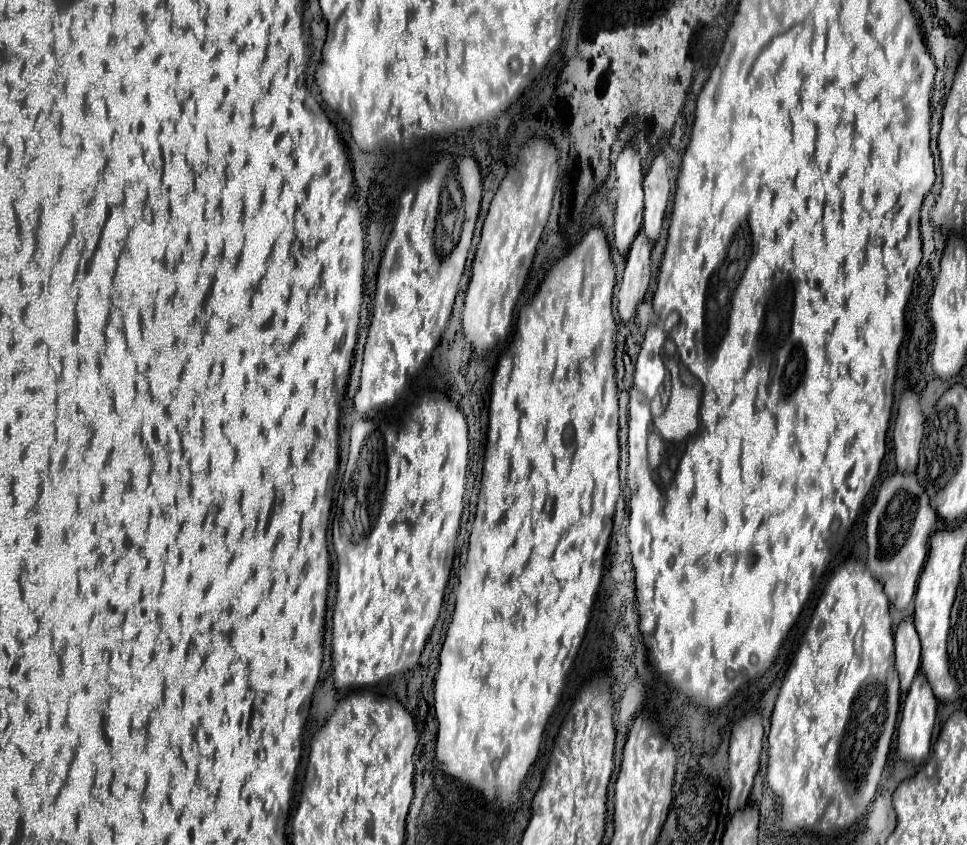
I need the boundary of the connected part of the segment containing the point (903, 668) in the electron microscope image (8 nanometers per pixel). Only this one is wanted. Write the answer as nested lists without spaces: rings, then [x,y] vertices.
[[[906,619],[898,625],[894,641],[896,641],[896,669],[900,673],[900,687],[904,697],[920,669],[920,639],[912,619]]]

